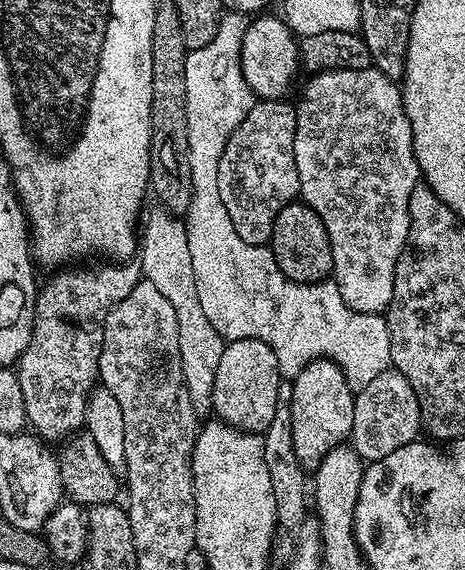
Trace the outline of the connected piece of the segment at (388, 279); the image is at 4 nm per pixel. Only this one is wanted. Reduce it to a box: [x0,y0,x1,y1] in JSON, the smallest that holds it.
[294,67,420,314]

